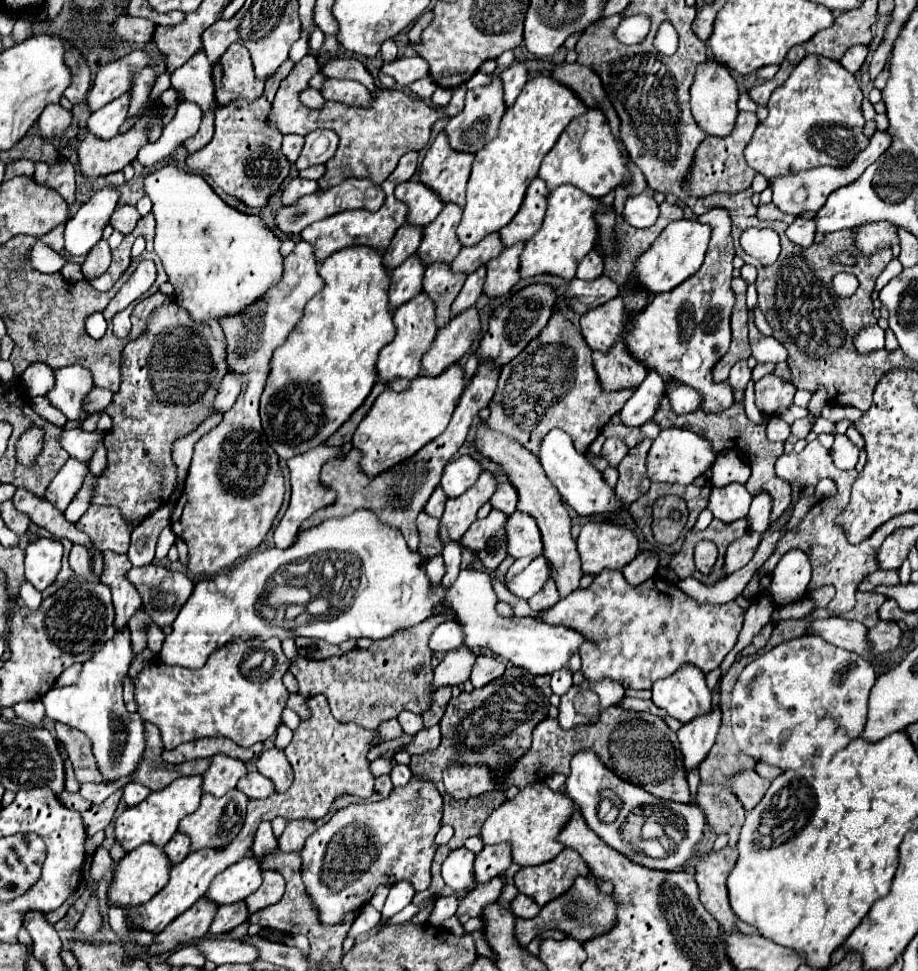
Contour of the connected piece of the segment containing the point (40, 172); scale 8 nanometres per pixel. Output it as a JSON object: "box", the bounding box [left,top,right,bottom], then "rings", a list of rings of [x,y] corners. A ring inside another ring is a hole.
{"box":[34,161,76,203],"rings":[[[64,161],[58,165],[46,165],[46,163],[36,163],[36,173],[34,179],[42,185],[48,185],[56,189],[68,203],[76,201],[76,183],[74,183],[74,167],[72,163]]]}

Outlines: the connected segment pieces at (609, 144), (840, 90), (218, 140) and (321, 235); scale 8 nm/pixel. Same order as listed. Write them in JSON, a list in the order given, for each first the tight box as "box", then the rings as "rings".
[{"box":[538,109,626,197],"rings":[[[590,109],[586,115],[576,117],[560,135],[556,145],[548,151],[540,165],[538,177],[542,177],[550,191],[564,183],[576,185],[580,191],[592,197],[604,197],[610,189],[626,183],[626,161],[622,157],[622,149],[610,133],[610,125],[606,115],[600,109]]]},{"box":[744,55,870,177],"rings":[[[806,55],[768,101],[768,117],[754,131],[754,137],[744,149],[746,163],[770,177],[782,173],[800,173],[818,165],[842,167],[870,143],[864,135],[866,119],[862,115],[862,91],[858,79],[838,61],[818,55]]]},{"box":[186,96,290,207],"rings":[[[264,96],[254,103],[232,101],[216,111],[214,139],[200,151],[188,155],[186,165],[190,171],[210,175],[228,195],[244,201],[248,207],[266,207],[268,199],[280,189],[282,181],[290,173],[290,161],[282,157],[282,133],[267,122],[271,104]]]},{"box":[300,151,418,263],"rings":[[[410,151],[410,153],[402,155],[402,159],[398,161],[398,167],[382,183],[382,191],[386,193],[386,201],[384,201],[382,209],[378,209],[374,213],[364,211],[364,209],[354,209],[354,211],[346,211],[346,213],[336,213],[334,217],[324,217],[322,221],[316,221],[314,225],[308,225],[300,235],[302,235],[304,241],[314,243],[318,263],[322,263],[334,251],[340,251],[340,249],[352,247],[352,245],[370,245],[374,249],[386,251],[392,237],[394,237],[394,233],[398,231],[398,227],[406,223],[406,205],[402,205],[402,201],[396,201],[394,187],[396,187],[396,183],[408,181],[416,173],[416,169],[418,169],[418,153]]]}]

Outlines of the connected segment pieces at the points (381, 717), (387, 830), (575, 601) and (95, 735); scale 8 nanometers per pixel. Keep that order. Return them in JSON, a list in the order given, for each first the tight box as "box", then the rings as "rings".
[{"box":[290,613,450,729],"rings":[[[434,613],[434,617],[422,621],[422,625],[414,625],[414,629],[406,629],[406,633],[394,633],[394,637],[386,637],[382,641],[374,641],[368,649],[352,649],[346,655],[330,657],[324,661],[310,661],[304,657],[298,657],[292,661],[290,671],[294,673],[298,681],[298,691],[304,697],[312,695],[326,695],[332,715],[340,723],[356,723],[364,729],[374,729],[382,721],[396,717],[402,709],[408,709],[412,713],[422,713],[430,707],[430,683],[432,683],[432,651],[428,647],[432,631],[438,627],[438,623],[450,619],[450,613]]]},{"box":[302,777,442,925],"rings":[[[412,777],[410,785],[404,789],[392,789],[390,797],[378,803],[352,803],[348,807],[338,809],[330,821],[320,825],[314,835],[306,839],[302,857],[302,881],[306,885],[306,893],[318,911],[320,923],[324,925],[342,925],[346,915],[360,911],[370,903],[376,887],[380,883],[394,885],[402,879],[410,881],[416,891],[424,891],[430,885],[430,865],[436,853],[434,835],[440,831],[442,819],[442,795],[438,789],[424,779]]]},{"box":[536,569,744,689],"rings":[[[604,569],[598,577],[594,577],[590,587],[576,589],[568,597],[560,599],[554,607],[542,611],[542,615],[536,619],[572,627],[584,633],[588,639],[596,641],[596,645],[582,645],[580,651],[582,673],[588,681],[612,679],[624,685],[626,689],[650,689],[656,679],[672,675],[682,663],[694,663],[704,673],[716,669],[738,639],[744,621],[744,611],[736,601],[724,605],[696,605],[696,601],[682,593],[674,583],[664,581],[660,577],[652,577],[642,585],[630,585],[628,581],[624,581],[622,571]]]},{"box":[42,627,144,781],"rings":[[[122,627],[114,633],[106,645],[92,655],[84,663],[80,679],[70,687],[52,687],[44,697],[42,703],[46,707],[46,715],[52,721],[66,723],[84,731],[92,741],[92,753],[96,763],[106,781],[116,781],[120,777],[128,777],[144,751],[144,727],[142,723],[134,721],[134,717],[126,711],[122,701],[122,687],[124,677],[134,661],[134,649],[130,641],[130,629]]]}]

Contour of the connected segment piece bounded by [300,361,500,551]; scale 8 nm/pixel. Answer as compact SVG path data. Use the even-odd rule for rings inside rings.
M494 361L480 363L476 375L470 379L470 383L468 383L468 387L466 387L466 391L464 391L454 415L452 415L452 421L446 427L446 431L438 439L426 443L418 453L414 453L406 461L400 461L398 465L394 465L394 469L390 469L386 473L380 473L378 477L368 477L366 473L362 473L362 469L358 469L358 461L362 459L362 453L358 453L358 449L354 449L354 447L344 457L330 459L322 467L320 481L328 489L336 491L336 501L332 505L326 505L326 507L318 509L316 513L312 513L300 525L300 531L316 527L316 525L320 525L322 521L326 521L330 517L342 517L342 515L346 517L348 513L354 513L358 509L370 509L372 513L376 513L376 517L382 523L402 531L410 551L418 551L420 537L418 537L416 517L424 509L424 505L430 499L432 491L436 489L438 481L442 479L442 469L456 455L460 445L466 441L466 435L468 435L468 429L470 429L474 417L478 415L480 409L490 405L490 401L494 397L494 389L498 385L498 373L500 373L500 367L494 367Z

